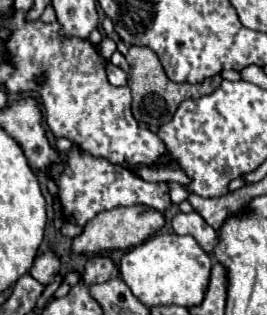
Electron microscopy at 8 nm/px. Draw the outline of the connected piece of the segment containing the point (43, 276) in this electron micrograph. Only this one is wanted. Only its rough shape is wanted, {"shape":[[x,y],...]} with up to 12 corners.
{"shape":[[52,253],[36,257],[30,275],[50,285],[60,271],[60,259]]}

